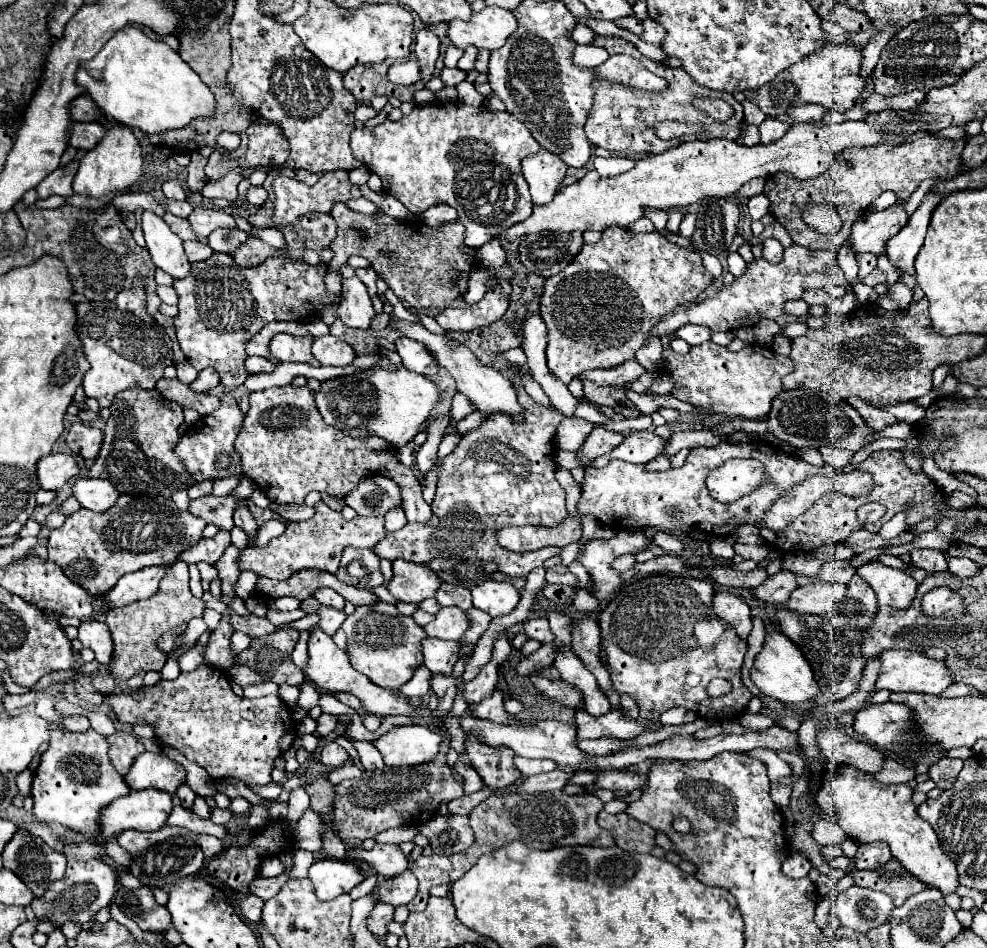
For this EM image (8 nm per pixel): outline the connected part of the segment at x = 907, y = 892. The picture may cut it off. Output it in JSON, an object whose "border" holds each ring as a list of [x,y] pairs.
{"border":[[[891,860],[889,864],[877,870],[851,868],[849,874],[853,876],[857,886],[879,890],[891,896],[895,906],[901,906],[907,900],[907,896],[913,896],[925,888],[925,884],[913,878],[897,860]]]}

